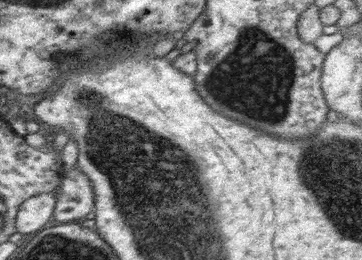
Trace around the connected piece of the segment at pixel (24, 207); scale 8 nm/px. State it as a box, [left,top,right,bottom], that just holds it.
[16,193,56,235]

